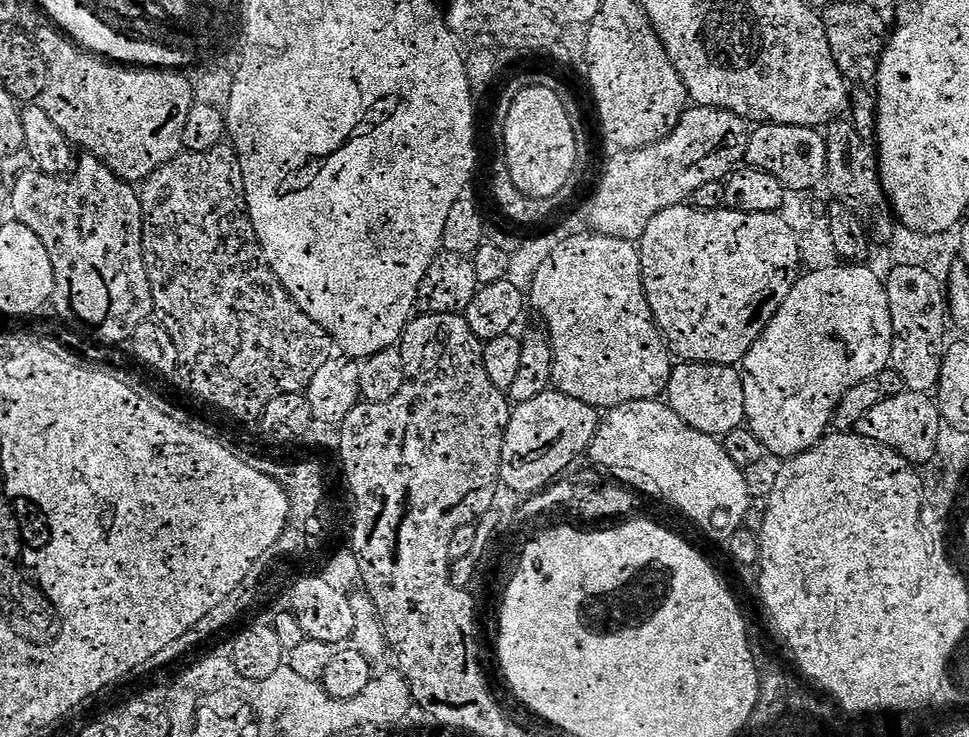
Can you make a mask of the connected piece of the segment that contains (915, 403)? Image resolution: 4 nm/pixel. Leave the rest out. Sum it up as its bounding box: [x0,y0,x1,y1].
[854,391,942,466]

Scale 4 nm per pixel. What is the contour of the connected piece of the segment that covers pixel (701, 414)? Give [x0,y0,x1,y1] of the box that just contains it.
[666,363,746,438]

